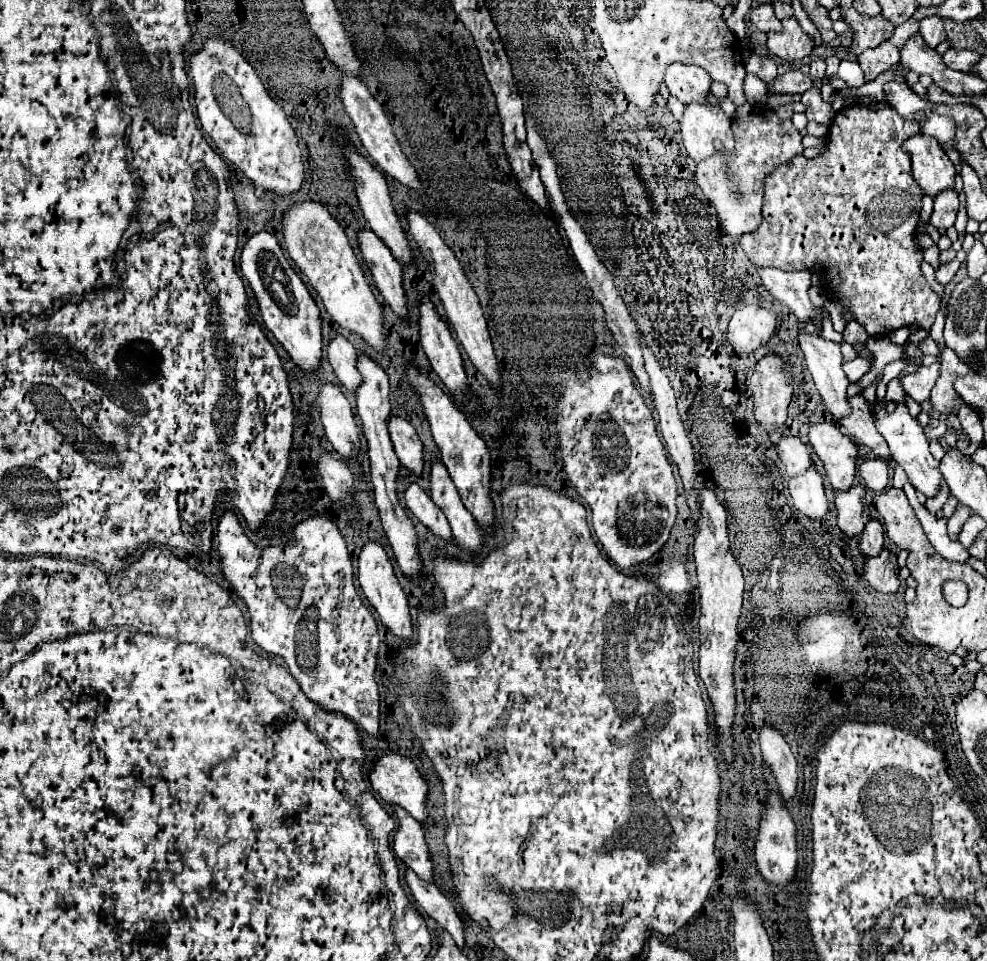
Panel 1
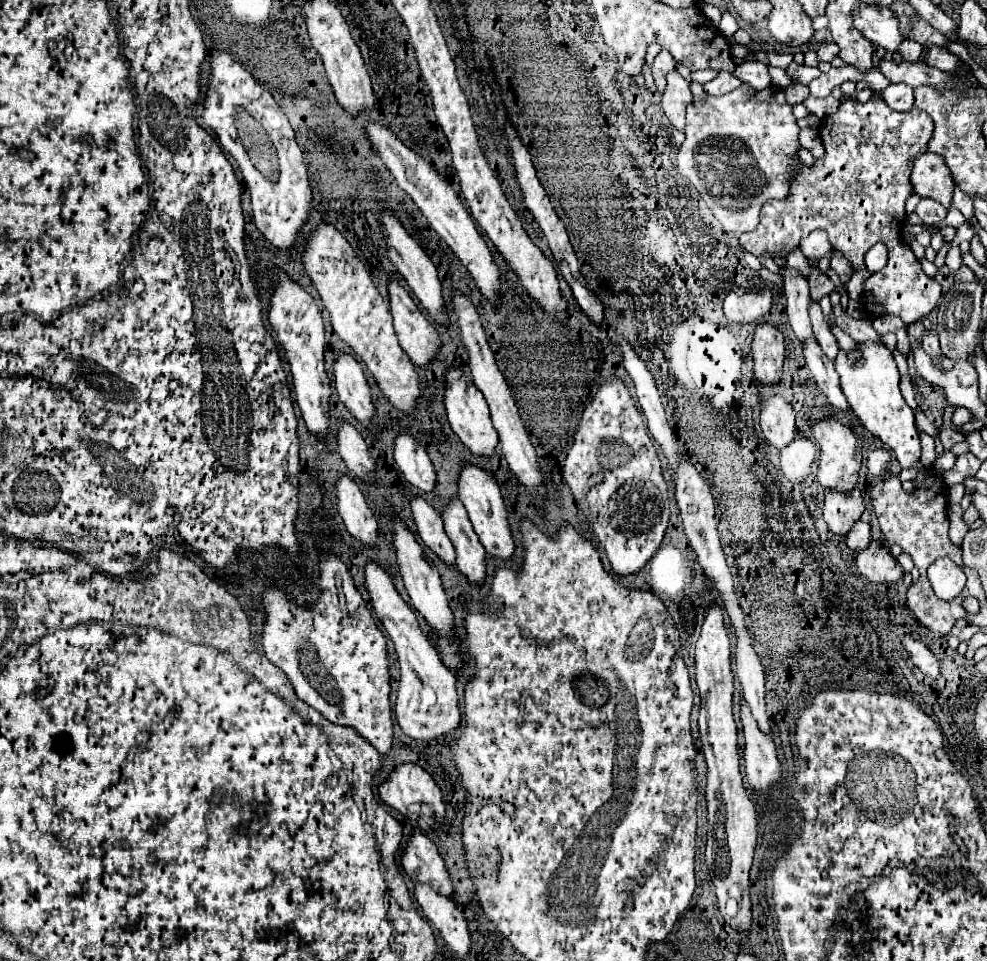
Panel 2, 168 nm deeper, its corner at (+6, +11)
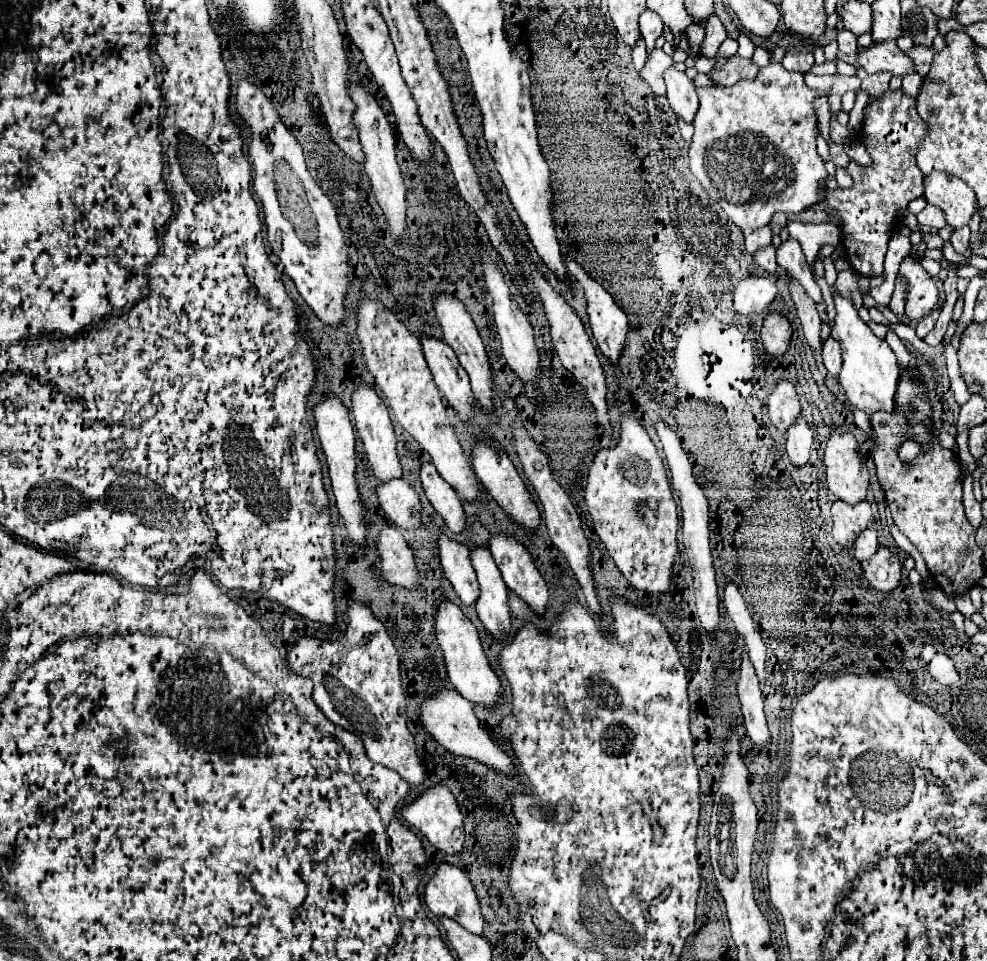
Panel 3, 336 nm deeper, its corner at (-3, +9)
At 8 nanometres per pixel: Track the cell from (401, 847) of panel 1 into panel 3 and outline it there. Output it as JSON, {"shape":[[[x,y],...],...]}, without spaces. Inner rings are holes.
{"shape":[[[439,864],[435,878],[425,888],[425,902],[435,916],[455,920],[471,934],[483,934],[485,922],[473,884],[457,866]]]}

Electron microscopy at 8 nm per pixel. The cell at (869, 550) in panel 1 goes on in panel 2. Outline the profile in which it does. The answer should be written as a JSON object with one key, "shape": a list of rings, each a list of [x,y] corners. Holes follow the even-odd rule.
{"shape":[[[858,520],[852,526],[850,534],[846,536],[846,542],[852,550],[864,550],[870,544],[870,524],[864,520]]]}

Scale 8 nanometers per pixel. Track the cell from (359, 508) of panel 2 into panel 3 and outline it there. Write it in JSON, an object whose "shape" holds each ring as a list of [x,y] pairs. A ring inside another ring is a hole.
{"shape":[[[389,524],[383,526],[379,542],[377,542],[383,576],[389,584],[397,584],[403,588],[417,588],[419,584],[419,570],[413,560],[413,550],[407,546],[401,532]]]}

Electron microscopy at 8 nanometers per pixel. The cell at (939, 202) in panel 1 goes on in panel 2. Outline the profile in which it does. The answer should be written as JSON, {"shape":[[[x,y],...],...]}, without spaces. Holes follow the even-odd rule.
{"shape":[[[922,198],[920,204],[916,206],[916,214],[924,224],[940,224],[946,216],[946,208],[942,208],[936,200]]]}

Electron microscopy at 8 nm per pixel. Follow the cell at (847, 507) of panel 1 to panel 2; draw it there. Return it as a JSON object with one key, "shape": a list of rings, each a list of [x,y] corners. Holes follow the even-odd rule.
{"shape":[[[858,486],[852,488],[850,492],[828,490],[824,498],[822,516],[834,534],[846,536],[854,526],[854,522],[862,516],[862,512],[864,512],[864,502]]]}

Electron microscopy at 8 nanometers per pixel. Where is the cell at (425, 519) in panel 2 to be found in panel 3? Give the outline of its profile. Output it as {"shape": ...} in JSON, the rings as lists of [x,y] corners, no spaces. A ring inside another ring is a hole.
{"shape":[[[445,534],[439,538],[439,556],[441,556],[441,566],[451,582],[453,590],[457,592],[459,600],[465,606],[473,606],[479,598],[479,586],[477,586],[477,576],[471,566],[471,556],[469,548],[461,546],[457,542],[451,542]]]}

